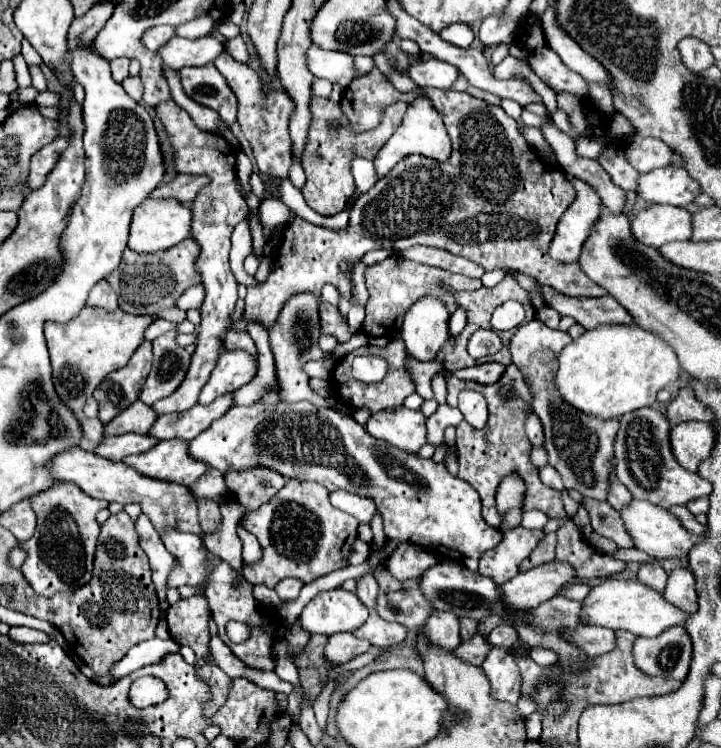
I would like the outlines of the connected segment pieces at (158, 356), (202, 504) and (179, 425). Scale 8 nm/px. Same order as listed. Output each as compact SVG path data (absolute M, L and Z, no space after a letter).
M168 332L152 342L154 364L144 390L140 392L140 400L148 406L174 394L190 368L190 354L184 348L176 346L176 334L178 332Z
M202 498L198 500L198 514L200 514L200 526L204 532L216 532L216 528L220 526L220 508L216 500L210 498Z
M224 394L208 406L196 404L186 412L162 414L156 420L156 424L150 428L150 436L158 438L158 440L182 438L182 440L190 442L200 432L204 432L218 416L224 416L232 408L232 404L234 404L234 394Z

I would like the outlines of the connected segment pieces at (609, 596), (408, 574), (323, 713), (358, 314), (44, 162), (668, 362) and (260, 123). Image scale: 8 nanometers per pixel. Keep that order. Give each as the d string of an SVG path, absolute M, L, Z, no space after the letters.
M606 578L592 588L592 592L584 598L584 624L596 624L614 630L628 630L638 636L658 636L670 626L684 624L690 618L690 612L676 608L670 604L662 592L652 590L640 580L622 580L622 578Z
M400 544L396 552L388 558L388 570L398 580L420 578L428 568L436 564L440 564L440 558L434 552L428 552L426 548L420 548L416 544Z
M328 682L322 690L322 694L316 698L314 702L314 713L316 720L318 720L318 726L322 732L326 732L326 720L328 720L328 702L330 702L330 694L334 692L334 682Z
M350 294L350 312L348 312L348 324L352 328L352 334L360 334L360 324L364 320L364 306L356 302L354 294Z
M56 138L42 150L38 150L32 156L32 166L30 166L30 176L28 176L28 190L36 190L46 182L46 176L52 172L56 166L60 154L70 146L70 138Z
M604 324L594 330L586 330L580 338L572 340L558 356L560 370L556 374L556 386L568 404L580 408L582 412L590 412L600 418L620 418L634 408L652 406L656 402L656 394L668 384L676 382L682 374L682 366L674 348L662 340L658 334L640 328L638 324Z
M224 52L224 56L218 56L214 66L220 70L220 74L226 78L228 86L234 90L238 98L238 122L248 142L252 144L256 156L256 168L260 174L266 176L266 184L270 186L274 198L280 200L278 186L282 180L288 178L292 166L292 154L288 152L288 116L292 112L292 100L288 100L288 96L284 96L280 88L264 94L258 74L246 64L236 62L228 52Z

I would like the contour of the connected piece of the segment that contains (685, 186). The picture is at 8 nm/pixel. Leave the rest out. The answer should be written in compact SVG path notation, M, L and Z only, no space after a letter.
M670 164L666 168L642 174L638 180L638 194L652 204L688 206L702 194L702 190L684 166Z

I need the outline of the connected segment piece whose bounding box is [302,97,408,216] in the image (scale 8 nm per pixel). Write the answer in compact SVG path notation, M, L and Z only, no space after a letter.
M313 97L312 104L312 124L310 124L310 134L308 134L308 146L304 152L304 172L306 172L306 184L302 188L302 194L312 210L324 216L338 214L346 208L348 200L352 198L354 192L354 176L352 176L352 160L356 156L360 158L374 158L378 150L390 140L390 136L398 130L398 126L404 120L408 104L396 102L390 104L384 112L382 122L374 130L366 132L354 132L350 126L350 120L342 112L340 104L326 100L326 98Z

